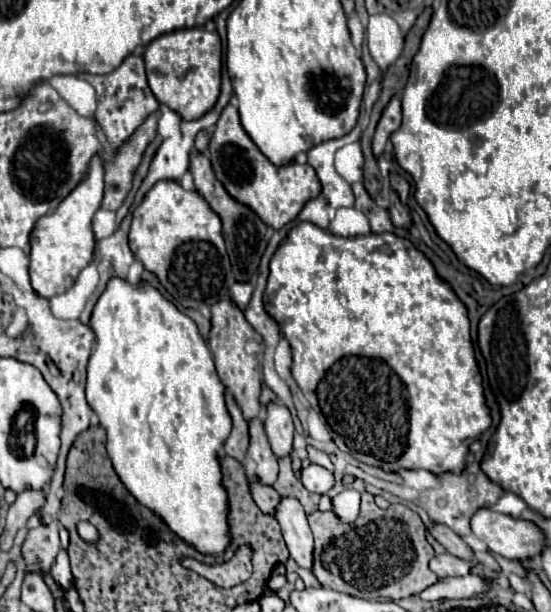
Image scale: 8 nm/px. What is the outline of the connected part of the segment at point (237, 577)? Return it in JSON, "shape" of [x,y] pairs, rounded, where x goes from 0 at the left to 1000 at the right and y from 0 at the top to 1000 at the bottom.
{"shape":[[[448,889],[434,892],[426,908],[405,922],[379,925],[372,918],[358,918],[354,912],[328,912],[328,922],[343,931],[354,931],[358,938],[365,938],[368,944],[376,944],[379,951],[387,951],[401,961],[419,961],[419,958],[430,958],[434,951],[445,951],[459,935],[456,892],[448,892]]]}

